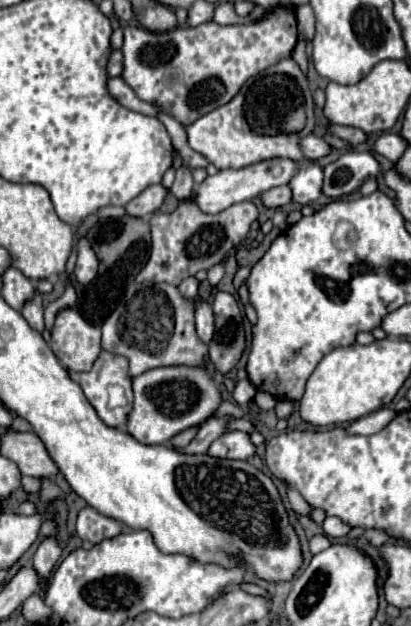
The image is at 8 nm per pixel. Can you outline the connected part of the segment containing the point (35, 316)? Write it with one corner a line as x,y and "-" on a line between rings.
34,292
34,296
32,296
32,300
28,300
24,306
22,306
22,316
26,318
26,322
34,328
34,330
38,330
38,332
42,332
44,330
44,318
42,318
42,298
40,298
40,294
38,292

